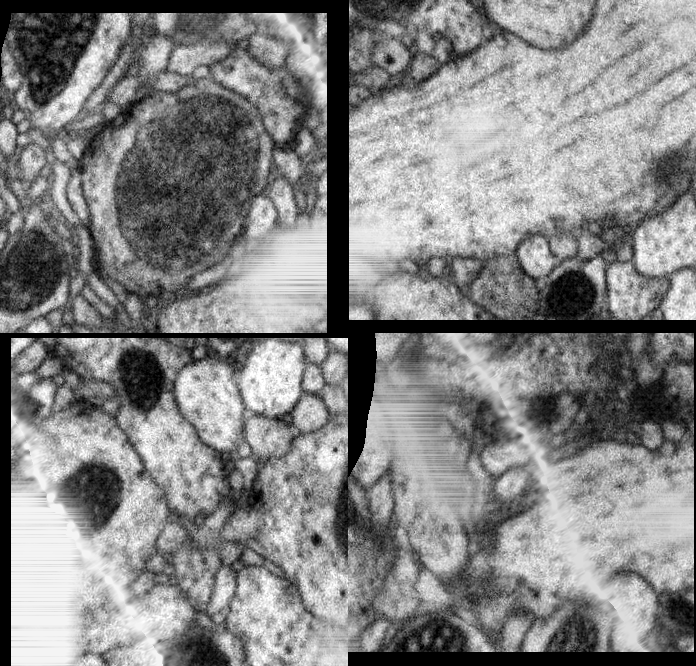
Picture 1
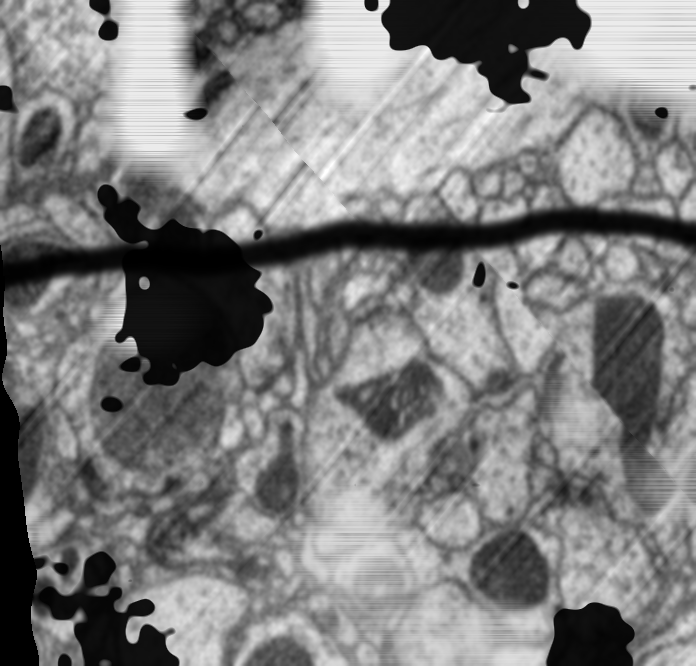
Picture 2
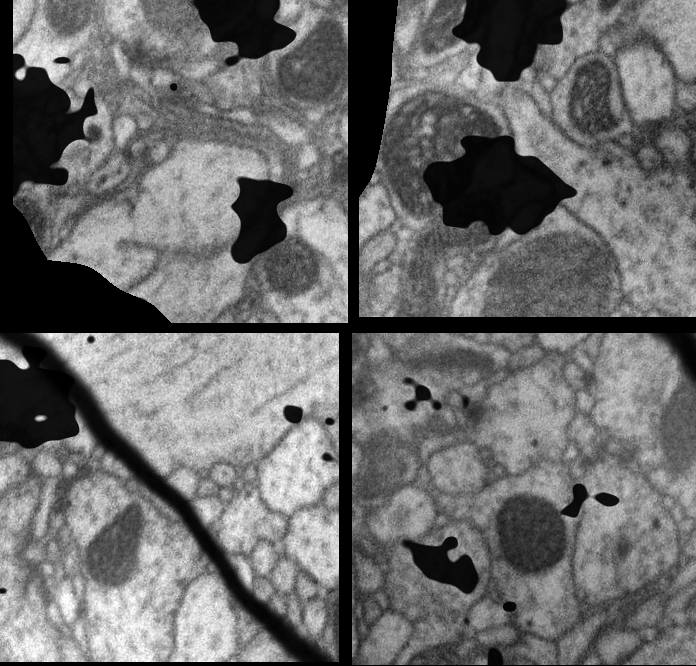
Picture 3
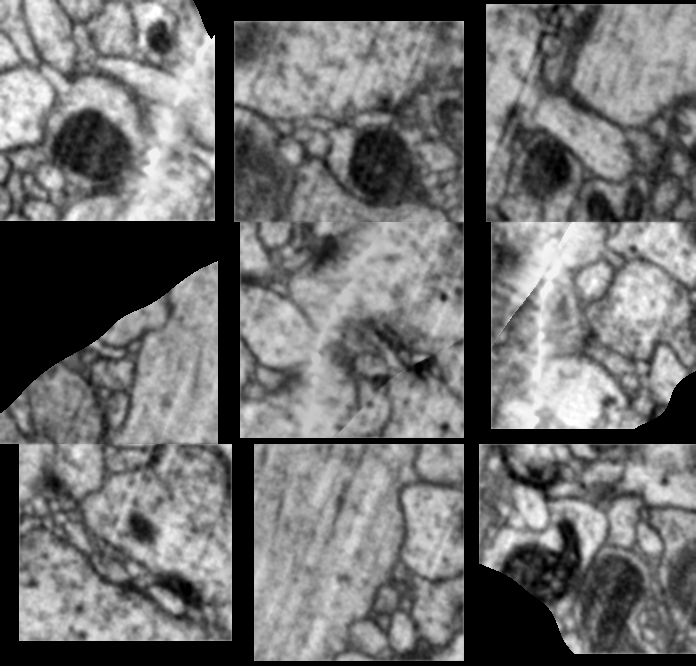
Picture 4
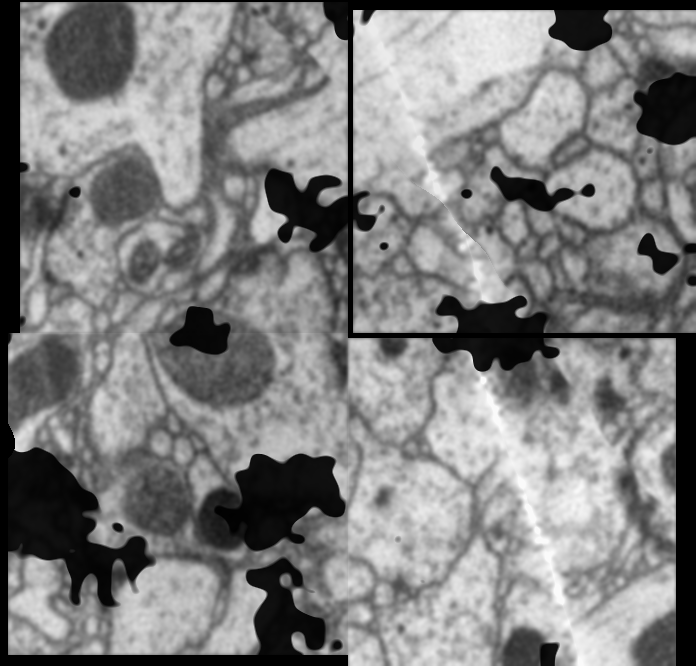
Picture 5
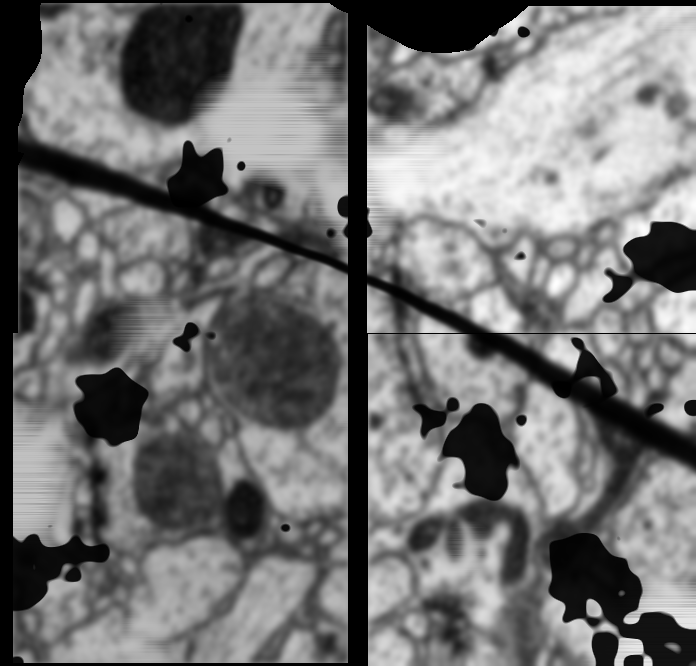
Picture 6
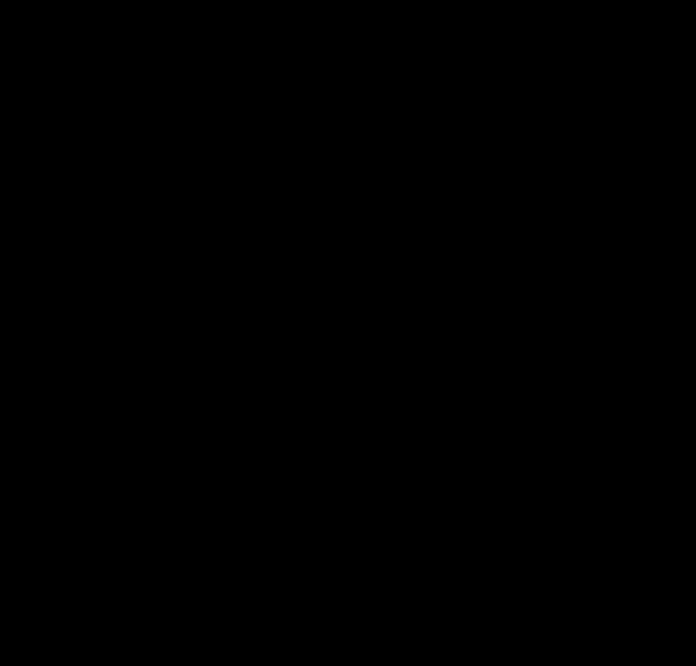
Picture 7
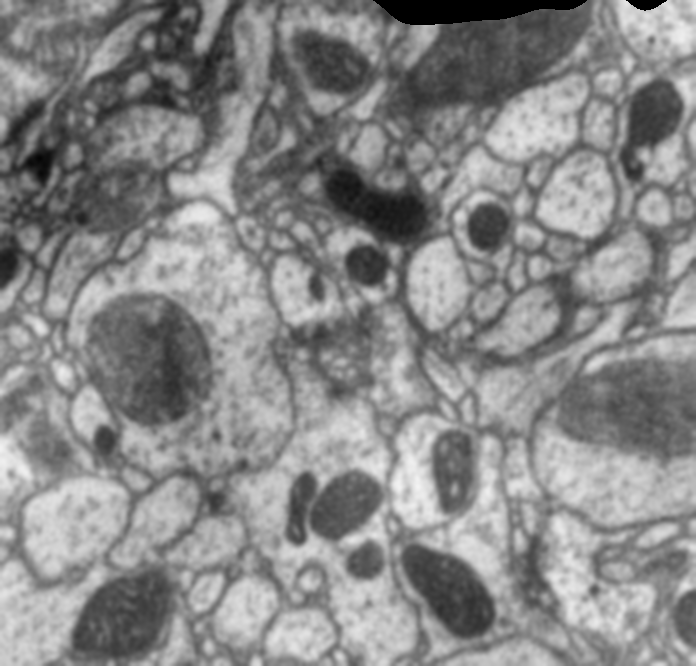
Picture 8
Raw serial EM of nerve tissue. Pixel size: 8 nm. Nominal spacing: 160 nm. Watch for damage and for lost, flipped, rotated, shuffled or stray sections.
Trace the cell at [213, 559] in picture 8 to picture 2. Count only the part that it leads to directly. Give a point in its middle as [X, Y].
[455, 521]

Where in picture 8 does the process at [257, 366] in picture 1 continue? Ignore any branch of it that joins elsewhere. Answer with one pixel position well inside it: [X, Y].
[437, 288]

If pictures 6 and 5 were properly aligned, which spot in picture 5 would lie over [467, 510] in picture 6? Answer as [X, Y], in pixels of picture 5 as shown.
[391, 491]

